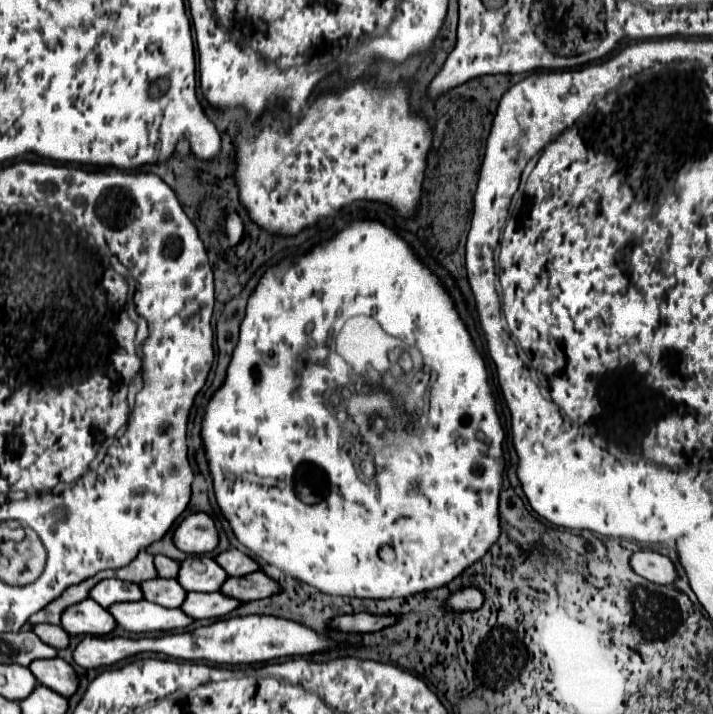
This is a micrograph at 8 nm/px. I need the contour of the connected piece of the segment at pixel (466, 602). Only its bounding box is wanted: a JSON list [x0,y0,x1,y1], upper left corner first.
[449,588,483,610]

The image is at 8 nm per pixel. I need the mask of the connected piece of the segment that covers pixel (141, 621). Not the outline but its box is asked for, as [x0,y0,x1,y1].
[109,600,193,632]

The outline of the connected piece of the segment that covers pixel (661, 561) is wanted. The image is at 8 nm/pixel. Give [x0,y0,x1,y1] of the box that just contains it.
[631,550,679,586]

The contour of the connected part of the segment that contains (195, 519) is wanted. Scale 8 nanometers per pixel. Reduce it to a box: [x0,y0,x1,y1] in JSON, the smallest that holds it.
[173,514,217,554]

